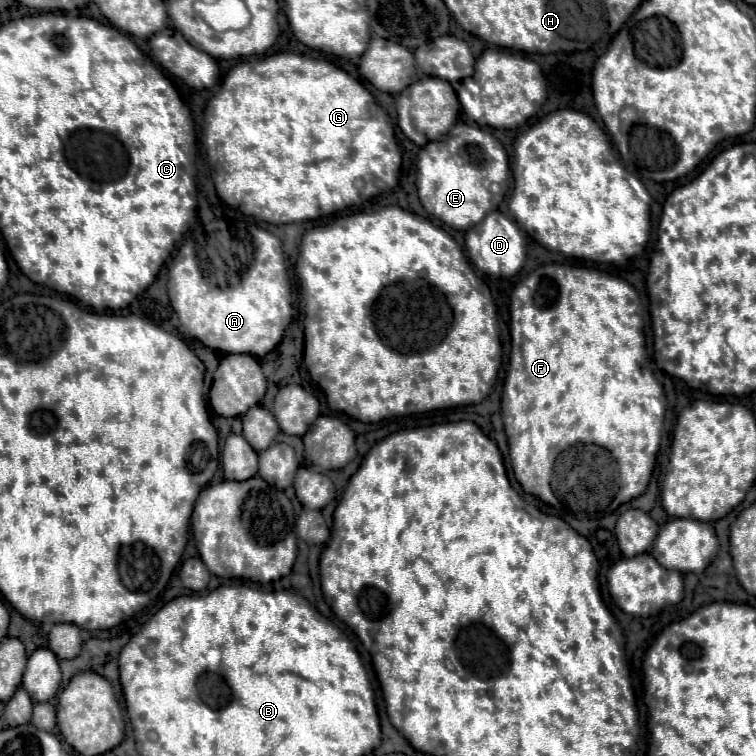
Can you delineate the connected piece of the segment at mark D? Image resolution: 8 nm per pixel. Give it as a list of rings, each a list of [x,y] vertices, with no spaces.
[[[489,212],[483,222],[475,224],[465,234],[465,246],[471,262],[477,266],[477,270],[489,274],[489,276],[503,276],[511,278],[515,276],[525,262],[525,238],[515,222],[511,222],[501,212]]]

